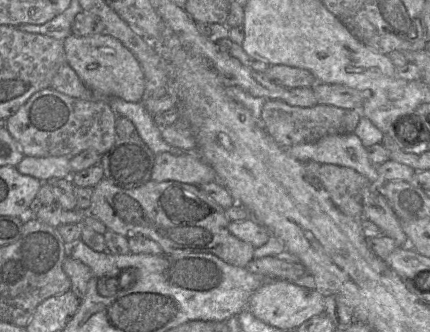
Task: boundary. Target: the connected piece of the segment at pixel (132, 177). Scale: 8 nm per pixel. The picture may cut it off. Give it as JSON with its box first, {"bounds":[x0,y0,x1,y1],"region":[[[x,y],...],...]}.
{"bounds":[98,116,155,189],"region":[[[117,116],[115,129],[114,145],[101,155],[98,163],[103,169],[104,179],[124,189],[142,186],[151,180],[155,155],[141,139],[135,125],[128,118]]]}

